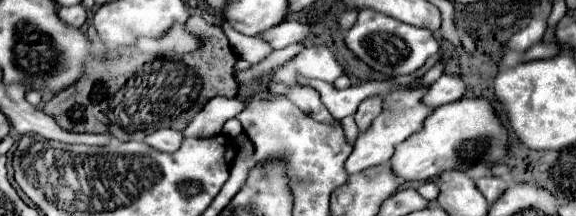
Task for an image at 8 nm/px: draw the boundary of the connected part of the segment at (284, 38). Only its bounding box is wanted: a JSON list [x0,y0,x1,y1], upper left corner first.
[258,19,310,49]

